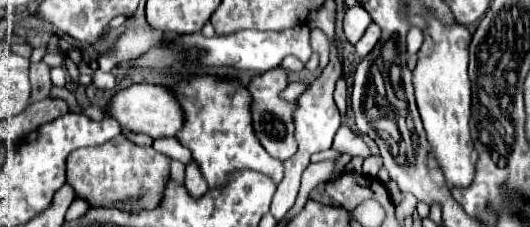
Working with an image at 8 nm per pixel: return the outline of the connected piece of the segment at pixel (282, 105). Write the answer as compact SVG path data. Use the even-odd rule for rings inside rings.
M275 68L265 72L263 76L257 76L255 80L249 82L249 92L253 94L253 104L251 104L251 114L253 114L253 128L263 144L263 148L277 160L287 160L297 152L297 142L294 137L293 110L295 102L285 102L279 98L279 92L289 84L287 72L283 68Z

